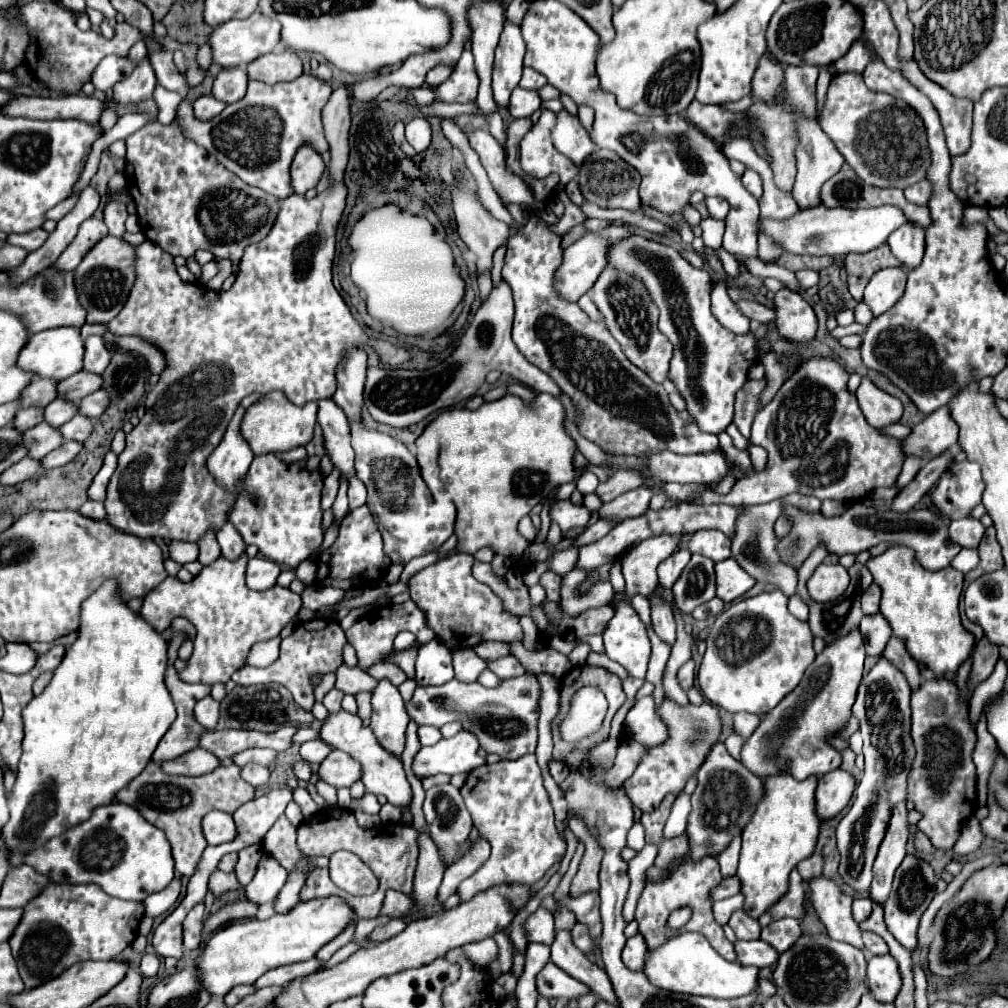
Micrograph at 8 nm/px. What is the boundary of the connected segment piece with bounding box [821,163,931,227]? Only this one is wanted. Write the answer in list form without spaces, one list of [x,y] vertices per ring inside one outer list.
[[[847,163],[841,167],[841,171],[837,175],[833,175],[823,185],[821,201],[827,207],[847,207],[847,209],[895,205],[905,213],[905,217],[919,223],[921,227],[931,225],[929,209],[909,203],[903,197],[903,189],[879,189],[879,187],[865,185],[859,181],[855,171]]]

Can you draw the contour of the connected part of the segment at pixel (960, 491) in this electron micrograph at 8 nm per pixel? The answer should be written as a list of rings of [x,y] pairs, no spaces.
[[[959,461],[941,475],[933,491],[933,505],[949,519],[961,519],[981,503],[983,489],[985,483],[979,465],[973,461]]]

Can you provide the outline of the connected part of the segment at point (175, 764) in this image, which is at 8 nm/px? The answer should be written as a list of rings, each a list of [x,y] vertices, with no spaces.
[[[193,749],[191,753],[185,753],[183,757],[175,757],[175,761],[161,761],[161,769],[167,775],[185,775],[185,777],[197,777],[211,773],[215,767],[219,767],[219,759],[205,751],[205,749]]]

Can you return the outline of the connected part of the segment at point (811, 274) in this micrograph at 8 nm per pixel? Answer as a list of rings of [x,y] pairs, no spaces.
[[[799,271],[797,279],[799,279],[803,289],[809,289],[809,287],[815,287],[819,283],[819,273],[815,273],[815,271]]]

